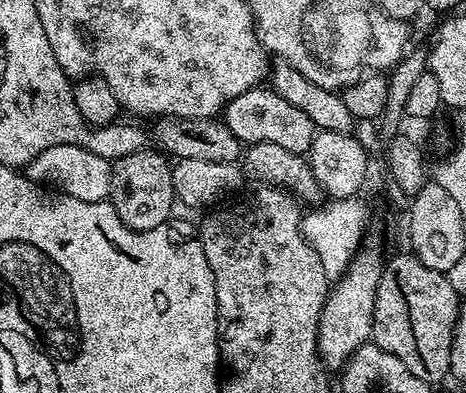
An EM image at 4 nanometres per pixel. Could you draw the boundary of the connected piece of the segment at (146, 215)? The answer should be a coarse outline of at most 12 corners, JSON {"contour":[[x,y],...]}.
{"contour":[[147,147],[113,162],[108,200],[130,229],[167,224],[172,165]]}

